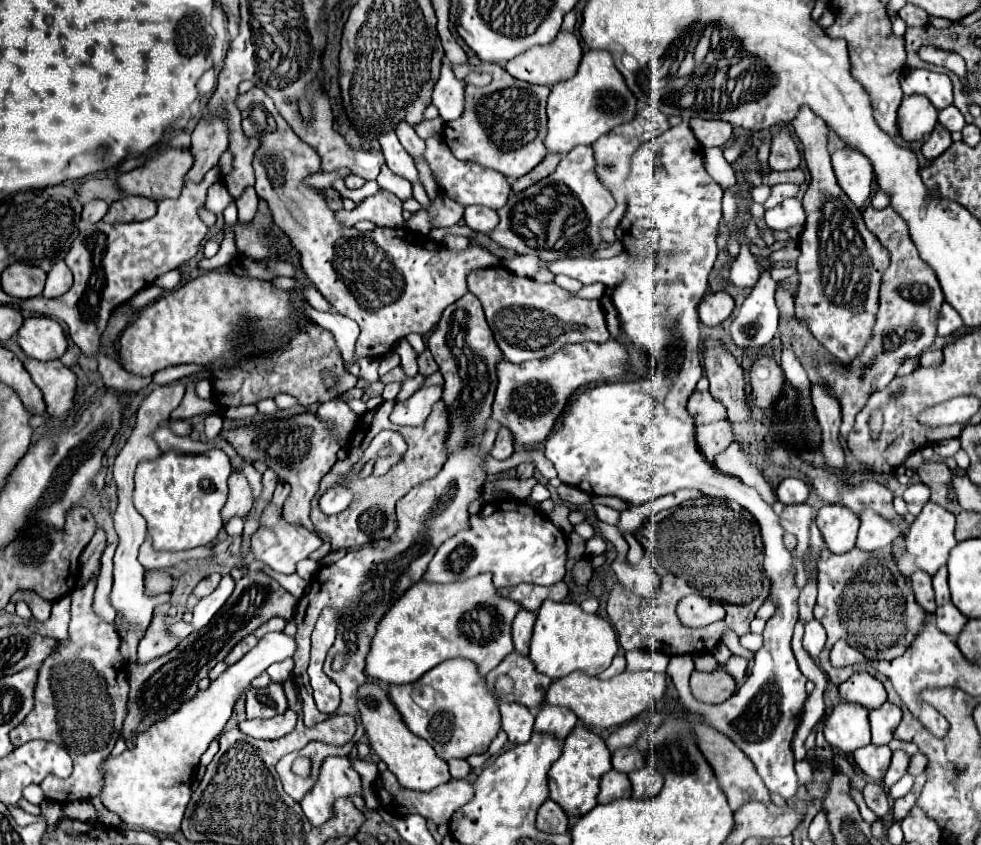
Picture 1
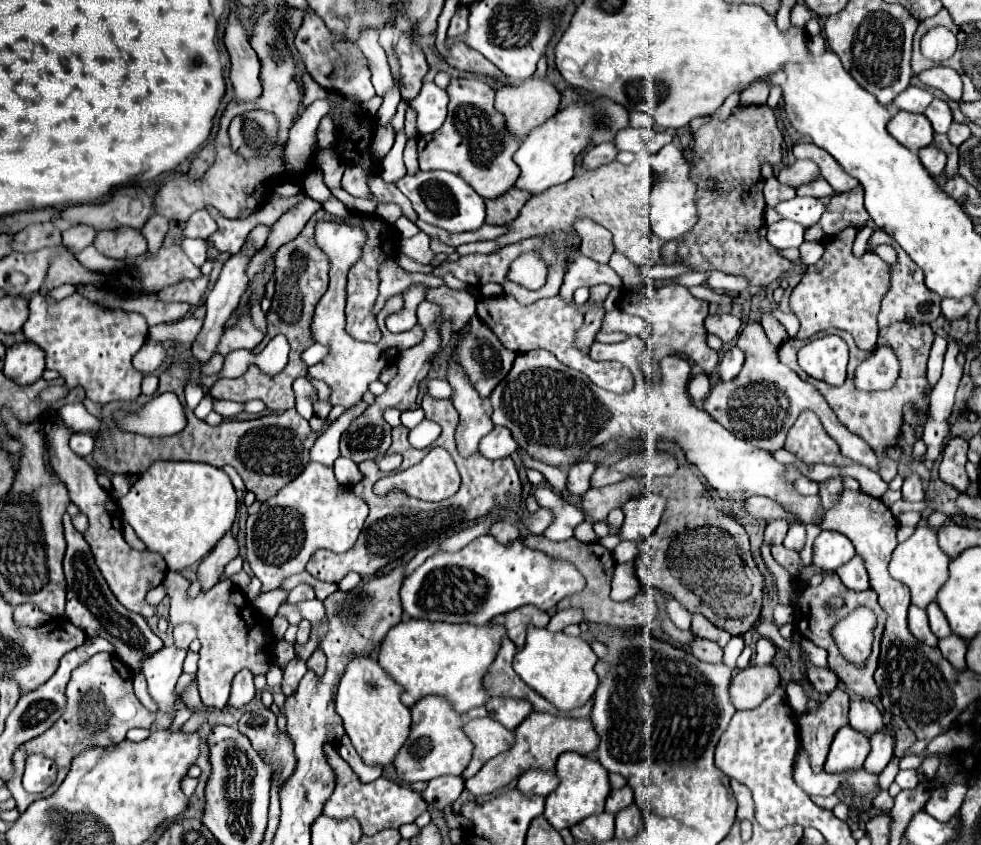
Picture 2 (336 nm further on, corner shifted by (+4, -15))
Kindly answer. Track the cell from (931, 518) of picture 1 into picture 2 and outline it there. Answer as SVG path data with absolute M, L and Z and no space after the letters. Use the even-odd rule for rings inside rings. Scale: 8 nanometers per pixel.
M917 526L913 536L907 538L905 542L897 544L895 552L893 552L893 558L889 562L889 574L907 584L909 590L911 590L911 602L919 608L927 608L929 602L935 600L939 588L947 582L947 576L949 576L949 556L939 548L937 544L937 534L931 526Z

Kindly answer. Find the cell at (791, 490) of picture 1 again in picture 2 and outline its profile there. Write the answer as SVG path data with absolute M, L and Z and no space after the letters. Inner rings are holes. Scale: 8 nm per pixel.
M773 520L765 528L765 542L767 544L781 544L785 534L787 534L789 522L787 520Z

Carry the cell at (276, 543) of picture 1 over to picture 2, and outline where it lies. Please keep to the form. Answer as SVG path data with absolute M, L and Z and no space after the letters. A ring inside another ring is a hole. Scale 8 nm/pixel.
M317 462L307 468L277 496L261 504L259 514L247 518L247 560L253 574L263 582L263 590L281 588L283 580L305 572L305 566L315 550L329 548L335 552L347 552L369 514L367 504L347 492L337 480L331 468Z

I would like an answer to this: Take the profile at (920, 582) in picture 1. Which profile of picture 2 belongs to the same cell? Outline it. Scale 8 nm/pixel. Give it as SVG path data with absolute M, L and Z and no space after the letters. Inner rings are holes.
M919 606L909 608L909 630L923 644L937 646L937 636L931 632L931 628L927 624L927 612L923 608L919 608Z

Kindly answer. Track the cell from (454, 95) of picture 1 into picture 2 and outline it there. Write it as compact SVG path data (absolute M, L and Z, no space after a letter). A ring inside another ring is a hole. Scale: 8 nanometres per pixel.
M425 82L419 96L409 104L417 112L417 132L431 134L439 130L447 114L447 104L447 90L439 88L435 82Z

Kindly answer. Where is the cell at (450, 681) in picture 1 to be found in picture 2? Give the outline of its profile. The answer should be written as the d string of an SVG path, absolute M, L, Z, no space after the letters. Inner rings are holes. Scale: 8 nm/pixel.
M443 696L421 698L415 706L411 706L411 716L411 734L395 758L399 778L403 782L427 782L445 774L461 776L473 756L473 744L463 732L463 716L455 712L455 708L451 708L451 702Z

